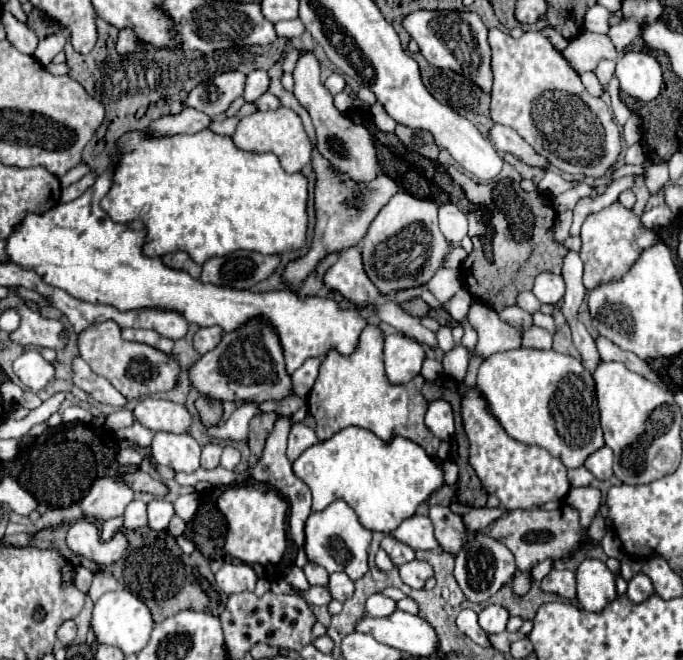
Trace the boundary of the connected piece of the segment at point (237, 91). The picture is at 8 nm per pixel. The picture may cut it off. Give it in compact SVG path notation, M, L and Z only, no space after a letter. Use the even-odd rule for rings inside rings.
M228 71L222 75L216 75L214 79L196 85L184 105L198 109L210 117L216 117L228 109L228 105L242 95L244 91L246 75L240 71Z

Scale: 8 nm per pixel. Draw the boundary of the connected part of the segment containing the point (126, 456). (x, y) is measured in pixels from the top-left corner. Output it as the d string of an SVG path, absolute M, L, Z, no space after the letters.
M122 449L122 451L118 451L116 461L120 465L140 465L142 463L142 457L136 451L132 451L132 449Z

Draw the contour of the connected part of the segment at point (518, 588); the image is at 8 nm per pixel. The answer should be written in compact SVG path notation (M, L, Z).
M530 569L516 573L510 585L512 585L512 593L514 593L514 597L522 597L522 595L526 595L526 593L530 591L530 585L532 585L532 573L530 573Z

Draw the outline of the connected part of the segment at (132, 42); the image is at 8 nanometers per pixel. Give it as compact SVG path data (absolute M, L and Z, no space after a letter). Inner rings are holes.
M122 29L118 37L118 53L128 53L138 47L138 37L132 33L132 29Z

